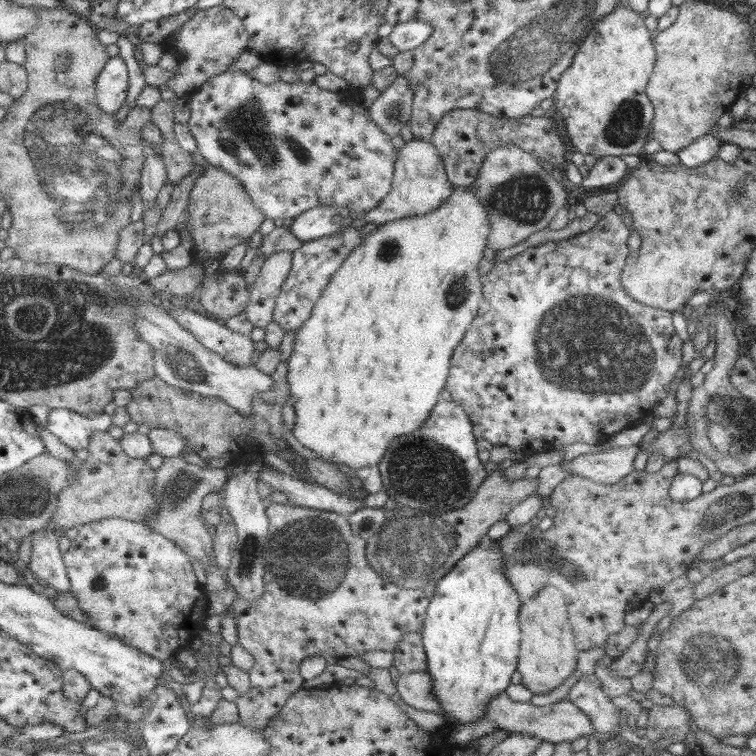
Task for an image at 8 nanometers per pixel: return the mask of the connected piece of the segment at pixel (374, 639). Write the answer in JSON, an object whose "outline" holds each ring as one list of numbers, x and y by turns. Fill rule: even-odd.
{"outline":[[272,503,266,507,268,517,270,518,270,533,268,536,268,549,265,562,266,567,266,591,261,598,252,604,252,608,248,608,247,612,238,615,238,642,251,654,255,660,254,666,249,670,251,690,244,695,239,694,235,700,238,704,240,722,245,726,256,731,265,730,273,717,276,716,287,701,303,686,304,678,300,673,301,663,310,656,336,657,338,660,343,658,363,656,370,650,373,651,394,651,400,646,400,642,404,640,404,636,409,632,422,632,424,629,425,619,428,617,428,608,430,599,423,589,416,589,401,586,401,582,389,582,389,578,385,578,385,574,381,574,381,570,377,570,377,566,373,566,373,559,369,559,369,549,373,547,373,538,365,540,352,529,348,521,349,515,342,515,331,511,322,511,308,509,305,507,295,507,293,504,282,505]]}

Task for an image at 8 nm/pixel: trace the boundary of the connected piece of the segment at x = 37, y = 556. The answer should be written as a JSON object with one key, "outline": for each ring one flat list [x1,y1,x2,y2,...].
{"outline":[[34,531,29,534,31,541,31,561,27,565,30,574,46,580,58,592,72,592,70,576,64,562,64,554,59,550,59,534,52,531]]}

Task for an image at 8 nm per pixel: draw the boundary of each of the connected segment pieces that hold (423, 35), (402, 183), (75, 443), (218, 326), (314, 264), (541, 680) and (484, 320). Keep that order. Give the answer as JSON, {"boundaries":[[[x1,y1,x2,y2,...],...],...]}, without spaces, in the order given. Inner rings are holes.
{"boundaries":[[[423,21,399,22,393,25,388,38,399,52,404,53,425,44,433,31,434,28]],[[412,138,398,152,396,173,389,193,381,204,365,214,364,220,369,223,385,224,401,220,408,216,421,216,437,210,452,195,452,182,446,171,443,157,432,142]],[[50,409,46,428,73,451,87,449,97,432,109,432,113,427,111,415,103,412,89,418,69,409]],[[175,300,170,314,173,314,183,328,195,335,201,344,237,367,251,365,253,352,261,348,261,345,253,343,249,336,228,328,222,320,187,310,182,301]],[[359,228,347,229,342,233,305,242,299,250,293,252,293,270,281,288,274,312,274,321,283,327,285,333,299,333,299,329,311,319,313,308,321,299,323,291,329,287,334,274,344,266,353,250,364,244,366,235]],[[549,584,542,586,533,596,521,602,517,622,520,630,517,672,521,686,528,688,532,694,545,694,557,688,575,670,578,650,563,594]],[[609,211,599,217,597,223,586,232,528,247,507,260,494,261,489,272,481,276,484,298,469,328,465,330,465,335,453,350,448,384,441,394,442,400,453,401,467,412,468,418,472,420,472,435,488,440,492,445,509,446,525,457,535,452,562,450,567,443,600,444,615,433,639,424,652,413,653,406,665,398,669,392,669,384,681,365,682,342,675,334,669,311,644,306,630,298,621,287,620,274,630,253,625,243,629,233,629,227,621,221,620,211]]]}

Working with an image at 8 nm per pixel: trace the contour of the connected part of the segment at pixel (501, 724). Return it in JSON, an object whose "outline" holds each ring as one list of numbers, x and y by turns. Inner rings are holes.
{"outline":[[501,692,488,702,488,708,482,714,483,718,492,720,499,729,509,733,527,733,540,741,551,743,571,742,580,736,588,737,595,732,591,726,589,717,581,712,572,702,564,698,556,703,537,707,528,702,513,701,507,694]]}

